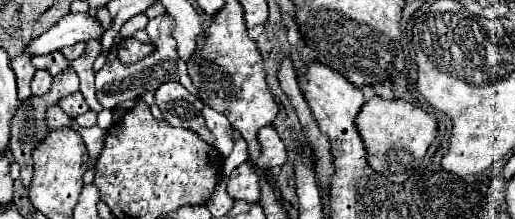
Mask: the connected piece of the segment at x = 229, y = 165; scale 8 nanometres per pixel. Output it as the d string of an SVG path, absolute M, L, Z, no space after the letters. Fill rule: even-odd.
M244 139L235 142L231 153L224 158L222 175L227 177L235 168L248 159L247 144ZM243 151L243 152L242 152Z

